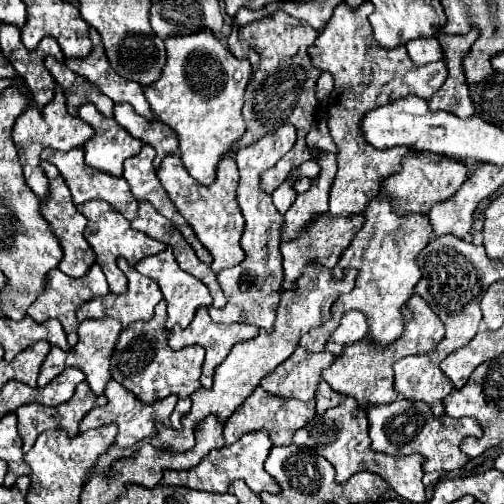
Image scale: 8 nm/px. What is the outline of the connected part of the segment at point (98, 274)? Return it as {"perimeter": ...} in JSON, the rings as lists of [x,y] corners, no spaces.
{"perimeter":[[[94,263],[94,265],[90,267],[90,271],[88,271],[84,277],[80,277],[80,279],[70,279],[70,277],[64,275],[60,269],[54,269],[54,271],[50,271],[50,275],[46,277],[44,293],[36,299],[36,303],[32,303],[32,307],[28,309],[28,315],[30,315],[34,321],[38,321],[38,323],[44,323],[44,321],[48,321],[48,319],[58,319],[58,321],[62,323],[66,335],[68,335],[70,347],[74,347],[74,345],[78,343],[78,333],[76,333],[76,329],[78,329],[76,309],[78,309],[84,301],[92,299],[94,295],[106,295],[106,291],[110,293],[108,283],[106,283],[106,277],[104,277],[102,269],[98,267],[98,263]]]}

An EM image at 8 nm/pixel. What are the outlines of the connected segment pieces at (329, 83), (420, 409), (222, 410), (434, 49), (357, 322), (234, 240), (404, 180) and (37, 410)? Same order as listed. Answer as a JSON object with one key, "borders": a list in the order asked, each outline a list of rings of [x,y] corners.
{"borders":[[[[322,72],[317,82],[316,97],[320,102],[325,101],[334,89],[334,79],[328,72]]],[[[398,397],[394,403],[386,407],[370,407],[368,411],[368,421],[370,425],[370,439],[372,439],[372,449],[388,455],[412,455],[412,453],[422,453],[426,457],[426,471],[454,471],[462,469],[468,461],[468,455],[460,451],[460,441],[464,437],[480,437],[482,427],[478,425],[476,419],[454,419],[448,415],[434,417],[430,407],[422,401],[412,401],[412,399],[402,399]]],[[[310,263],[304,269],[304,275],[298,279],[298,289],[296,291],[288,291],[282,295],[280,307],[278,307],[278,315],[274,321],[274,331],[260,331],[258,337],[236,343],[236,347],[230,351],[230,355],[216,367],[216,375],[214,375],[214,385],[212,389],[204,389],[200,387],[194,395],[192,395],[192,411],[188,415],[182,417],[182,429],[172,429],[172,427],[158,427],[154,439],[144,439],[142,443],[136,443],[134,447],[116,447],[110,445],[106,453],[102,453],[102,457],[98,457],[96,465],[90,469],[90,473],[86,475],[86,481],[92,475],[102,475],[102,477],[112,477],[112,465],[124,457],[130,457],[134,451],[138,451],[142,445],[150,443],[156,445],[158,449],[166,449],[172,453],[184,453],[188,449],[194,447],[194,433],[198,429],[198,425],[208,417],[208,415],[216,415],[220,423],[224,423],[240,405],[242,401],[254,391],[254,387],[260,383],[260,379],[274,371],[274,367],[278,367],[280,363],[284,363],[292,351],[296,351],[296,347],[300,345],[300,337],[304,333],[308,333],[308,329],[312,327],[320,327],[322,323],[326,323],[326,319],[330,319],[330,307],[332,303],[338,299],[340,293],[348,293],[354,287],[354,275],[358,271],[346,271],[346,279],[334,281],[332,279],[332,271],[326,267],[320,267],[316,263]]],[[[430,37],[430,39],[414,39],[406,45],[408,53],[410,53],[410,59],[416,63],[416,65],[422,65],[422,63],[432,63],[432,61],[442,61],[444,55],[442,55],[442,49],[440,49],[440,43],[436,37]]],[[[346,311],[346,315],[342,315],[338,329],[334,331],[334,335],[330,335],[330,343],[326,345],[326,351],[330,351],[330,345],[350,345],[362,339],[362,335],[366,335],[366,315],[362,315],[362,311]]],[[[176,153],[166,155],[156,173],[158,173],[158,179],[162,181],[162,187],[170,195],[172,203],[180,211],[180,215],[192,225],[192,229],[198,235],[198,239],[202,241],[202,245],[212,253],[212,257],[214,257],[212,271],[218,273],[226,267],[234,267],[234,265],[242,263],[244,261],[244,251],[240,247],[240,237],[242,237],[242,231],[244,231],[244,219],[242,219],[242,211],[238,207],[236,198],[238,167],[234,163],[234,157],[224,155],[218,161],[216,179],[210,187],[200,185],[194,177],[190,177],[186,173],[186,169],[182,167],[182,161]]],[[[418,151],[416,155],[414,153],[408,153],[404,159],[402,159],[402,169],[400,173],[394,173],[390,175],[384,185],[382,185],[382,191],[386,191],[386,195],[390,195],[390,199],[394,201],[394,211],[398,211],[400,215],[406,215],[406,213],[428,213],[432,209],[432,205],[444,201],[444,199],[450,199],[458,187],[462,187],[462,183],[468,179],[468,167],[464,161],[458,161],[458,159],[450,159],[450,157],[444,157],[444,155],[434,155],[434,153],[424,153],[424,151]]],[[[82,381],[68,403],[62,403],[58,407],[46,407],[46,405],[34,405],[34,403],[18,407],[16,409],[18,431],[24,441],[24,453],[30,451],[36,437],[48,429],[60,427],[60,429],[66,429],[70,437],[76,437],[80,433],[78,425],[84,419],[84,415],[90,409],[106,403],[108,399],[104,395],[94,395],[90,391],[90,385]]]]}

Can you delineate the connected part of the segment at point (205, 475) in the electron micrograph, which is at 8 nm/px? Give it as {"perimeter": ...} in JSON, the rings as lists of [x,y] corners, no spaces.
{"perimeter":[[[252,431],[240,437],[240,441],[232,443],[232,445],[224,445],[216,451],[210,451],[196,467],[186,469],[186,471],[174,471],[168,469],[162,473],[162,483],[164,485],[182,485],[188,489],[198,489],[198,491],[212,491],[212,493],[226,493],[228,487],[232,485],[232,481],[236,479],[244,479],[246,485],[254,491],[254,493],[278,493],[278,483],[266,473],[264,469],[264,461],[266,455],[270,453],[270,435],[266,435],[266,431]]]}

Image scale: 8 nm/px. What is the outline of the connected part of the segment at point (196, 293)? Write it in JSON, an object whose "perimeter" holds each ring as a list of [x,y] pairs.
{"perimeter":[[[166,247],[166,249],[164,249],[162,253],[158,253],[158,255],[152,255],[152,257],[142,259],[142,261],[136,265],[136,271],[158,281],[158,285],[160,285],[160,289],[162,289],[162,295],[164,295],[164,299],[166,299],[166,303],[168,303],[168,307],[166,307],[166,315],[168,315],[168,319],[166,319],[166,329],[170,329],[170,327],[174,327],[174,325],[188,327],[188,323],[194,319],[198,307],[202,307],[202,305],[206,305],[206,307],[212,305],[208,287],[206,287],[200,279],[194,279],[192,275],[186,275],[186,273],[178,267],[178,263],[176,263],[174,253],[172,253],[170,247]]]}

